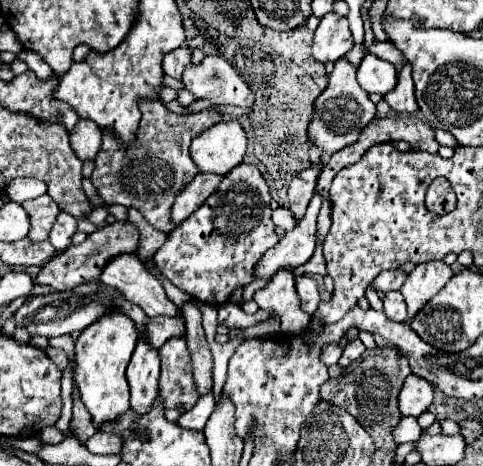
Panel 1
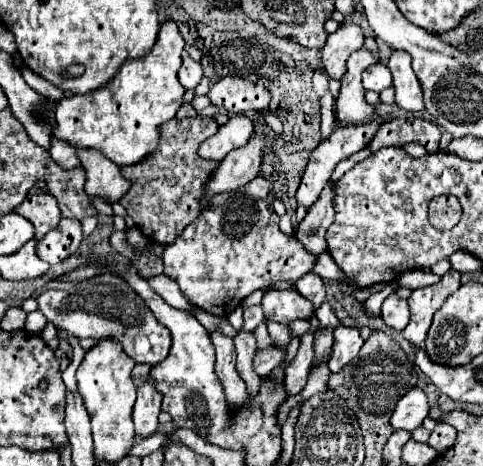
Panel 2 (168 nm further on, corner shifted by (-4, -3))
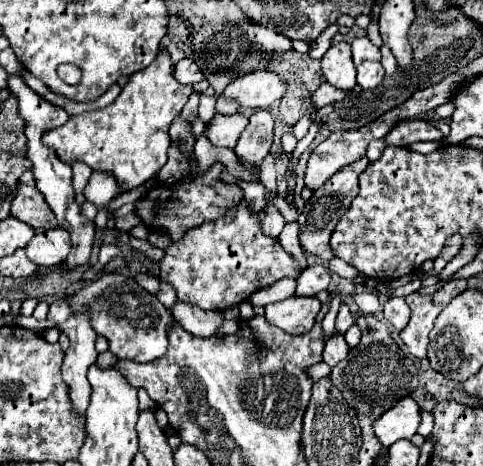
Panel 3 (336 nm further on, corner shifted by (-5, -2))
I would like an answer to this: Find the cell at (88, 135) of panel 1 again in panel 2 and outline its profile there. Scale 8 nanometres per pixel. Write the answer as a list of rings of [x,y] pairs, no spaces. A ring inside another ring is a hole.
[[[77,150],[79,160],[87,172],[85,190],[89,200],[103,198],[109,204],[115,204],[125,196],[125,192],[131,188],[131,182],[121,176],[121,170],[107,160],[97,150]]]

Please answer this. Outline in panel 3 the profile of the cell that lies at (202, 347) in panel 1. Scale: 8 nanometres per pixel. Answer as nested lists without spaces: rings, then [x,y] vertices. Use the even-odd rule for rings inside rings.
[[[138,273],[136,275],[136,281],[144,287],[144,289],[148,289],[150,293],[158,293],[160,291],[160,279],[158,277],[152,277],[152,275],[148,275],[148,273]]]

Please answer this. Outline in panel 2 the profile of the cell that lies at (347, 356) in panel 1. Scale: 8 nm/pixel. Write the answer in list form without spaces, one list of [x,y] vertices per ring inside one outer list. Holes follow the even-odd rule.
[[[339,326],[335,330],[335,344],[333,344],[333,356],[329,360],[329,370],[331,372],[339,372],[345,364],[349,364],[359,348],[363,346],[363,338],[359,336],[359,330],[357,328],[345,328],[345,326]]]

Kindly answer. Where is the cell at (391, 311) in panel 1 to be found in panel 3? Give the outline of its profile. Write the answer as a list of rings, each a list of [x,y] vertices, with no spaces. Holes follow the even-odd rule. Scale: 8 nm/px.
[[[390,297],[384,303],[382,313],[398,331],[402,331],[402,327],[410,321],[410,307],[408,307],[404,297]]]

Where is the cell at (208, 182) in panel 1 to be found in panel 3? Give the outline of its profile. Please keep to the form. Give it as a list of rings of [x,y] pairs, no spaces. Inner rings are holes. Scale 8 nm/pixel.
[[[258,109],[250,115],[250,123],[242,131],[238,145],[234,147],[234,153],[250,165],[260,165],[264,157],[270,153],[272,143],[274,143],[274,119],[266,109]]]

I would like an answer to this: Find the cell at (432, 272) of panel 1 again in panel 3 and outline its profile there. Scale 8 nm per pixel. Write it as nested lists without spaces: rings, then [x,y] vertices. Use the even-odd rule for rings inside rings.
[[[456,279],[446,283],[442,289],[438,289],[432,295],[412,293],[406,297],[406,303],[412,309],[412,317],[410,323],[400,331],[400,339],[406,343],[406,347],[414,357],[418,359],[426,357],[428,333],[432,331],[436,317],[464,289],[466,289],[466,279]]]

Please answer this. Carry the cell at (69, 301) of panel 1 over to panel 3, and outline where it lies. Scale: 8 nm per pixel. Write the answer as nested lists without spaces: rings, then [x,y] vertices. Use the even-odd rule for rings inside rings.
[[[104,273],[100,279],[90,281],[80,291],[66,295],[64,301],[72,313],[88,313],[92,329],[108,339],[110,351],[118,359],[148,363],[166,353],[166,331],[172,323],[172,315],[158,301],[158,297],[140,287],[134,277]]]

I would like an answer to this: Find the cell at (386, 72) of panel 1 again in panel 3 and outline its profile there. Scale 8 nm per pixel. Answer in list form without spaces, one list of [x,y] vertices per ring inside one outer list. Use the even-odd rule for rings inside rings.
[[[364,61],[356,69],[358,69],[358,85],[362,85],[364,89],[374,89],[384,79],[384,67],[380,63]]]

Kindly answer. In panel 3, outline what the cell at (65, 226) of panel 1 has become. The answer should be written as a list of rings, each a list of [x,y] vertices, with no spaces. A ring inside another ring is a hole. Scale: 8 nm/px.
[[[54,227],[44,233],[38,233],[26,245],[28,259],[38,263],[38,267],[54,267],[64,263],[70,253],[70,235],[64,227]]]

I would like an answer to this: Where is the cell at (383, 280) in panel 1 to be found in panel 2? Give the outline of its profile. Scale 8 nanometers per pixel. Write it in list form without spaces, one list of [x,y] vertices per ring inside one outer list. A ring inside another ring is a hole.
[[[409,270],[407,274],[403,274],[397,282],[403,286],[403,288],[419,288],[419,286],[431,286],[435,282],[439,282],[441,278],[433,272],[423,272],[423,270]]]

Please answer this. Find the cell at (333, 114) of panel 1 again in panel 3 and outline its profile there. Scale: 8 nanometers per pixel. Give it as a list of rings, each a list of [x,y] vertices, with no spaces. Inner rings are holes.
[[[356,37],[352,41],[352,57],[354,65],[360,65],[362,61],[380,61],[380,49],[374,47],[368,37]]]

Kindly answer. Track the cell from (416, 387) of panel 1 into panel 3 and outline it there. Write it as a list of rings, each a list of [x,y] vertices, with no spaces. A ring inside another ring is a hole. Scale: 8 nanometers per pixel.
[[[404,397],[392,409],[388,409],[374,425],[374,431],[384,447],[400,439],[410,439],[420,425],[420,405],[414,397]]]

